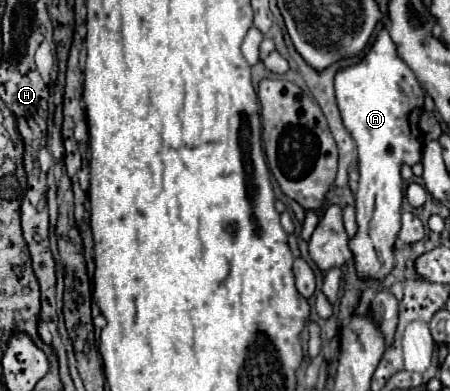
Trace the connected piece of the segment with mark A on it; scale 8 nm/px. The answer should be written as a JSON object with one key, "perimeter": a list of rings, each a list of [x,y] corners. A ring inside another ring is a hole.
{"perimeter":[[[381,30],[377,34],[377,40],[375,44],[371,46],[371,50],[367,52],[367,56],[355,64],[355,66],[349,66],[341,72],[337,72],[335,76],[335,96],[337,96],[337,104],[339,104],[339,110],[341,110],[341,118],[343,118],[343,124],[345,128],[351,132],[355,144],[357,144],[357,152],[359,152],[359,172],[361,172],[361,178],[359,178],[359,186],[357,186],[357,194],[355,194],[355,212],[357,212],[357,232],[355,236],[349,240],[349,248],[353,250],[353,260],[355,260],[355,268],[357,268],[357,276],[363,278],[363,280],[383,280],[385,276],[391,274],[393,266],[395,266],[395,256],[393,256],[393,248],[395,248],[395,240],[397,240],[397,234],[401,230],[401,200],[403,200],[403,180],[399,176],[399,168],[401,164],[417,164],[421,162],[421,132],[419,132],[419,114],[421,114],[421,108],[423,108],[423,88],[421,84],[417,82],[415,74],[409,70],[409,66],[401,60],[401,56],[397,54],[397,46],[395,42],[391,40],[389,32],[387,30]]]}

